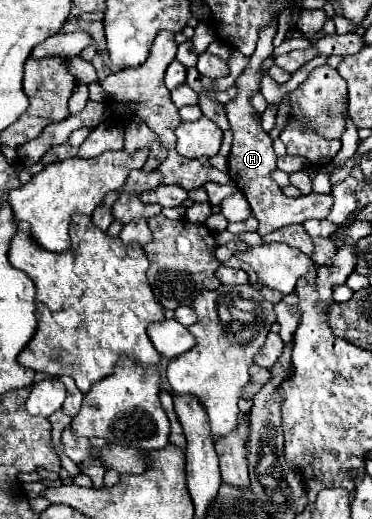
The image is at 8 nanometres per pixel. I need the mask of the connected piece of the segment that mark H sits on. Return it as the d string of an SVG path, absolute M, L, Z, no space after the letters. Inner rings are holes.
M276 20L266 24L266 28L262 28L256 52L252 54L250 64L246 66L246 70L238 76L238 96L226 104L226 114L228 114L228 120L230 120L230 128L234 132L232 152L228 156L228 174L230 174L232 182L238 186L238 190L250 202L252 214L260 222L260 228L258 228L260 236L264 236L268 232L274 232L274 230L278 230L282 226L298 224L298 222L304 222L304 220L310 220L310 218L322 220L322 218L328 216L328 212L332 208L332 196L330 194L314 194L312 192L308 196L288 198L288 196L282 194L280 186L270 178L270 172L276 168L276 154L274 154L274 148L272 148L272 138L262 130L260 116L254 110L254 106L250 104L250 98L256 92L260 92L260 80L262 80L260 64L274 50L272 40L276 36L276 30L278 30L278 22Z

